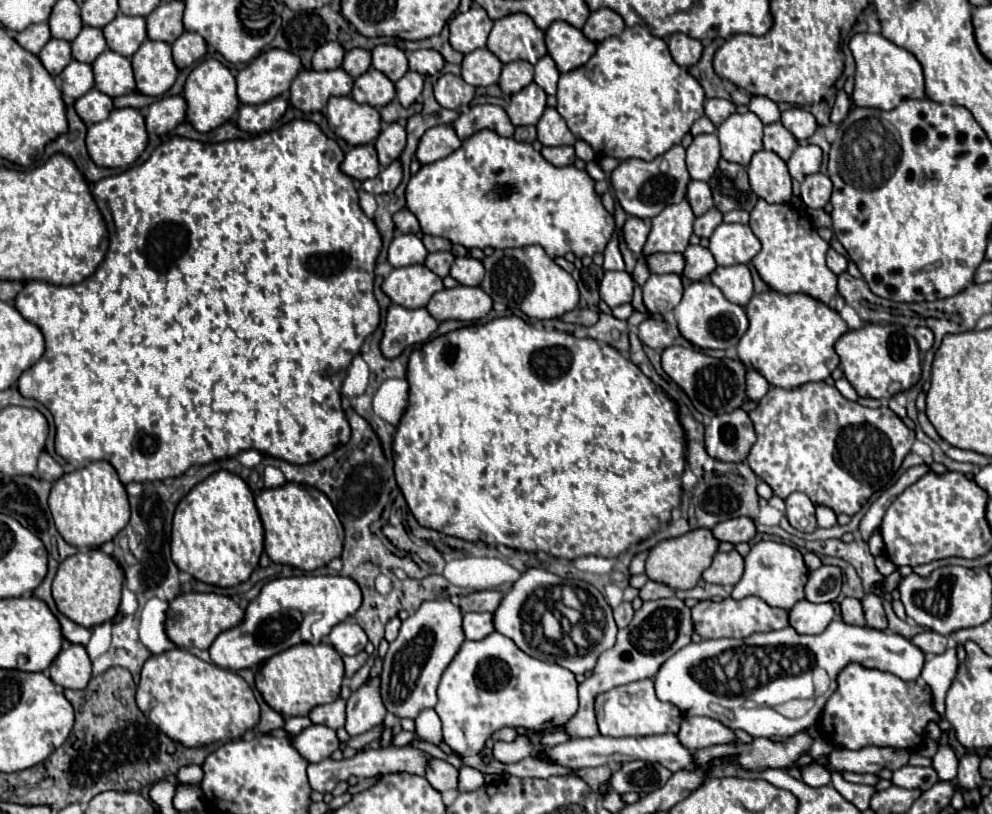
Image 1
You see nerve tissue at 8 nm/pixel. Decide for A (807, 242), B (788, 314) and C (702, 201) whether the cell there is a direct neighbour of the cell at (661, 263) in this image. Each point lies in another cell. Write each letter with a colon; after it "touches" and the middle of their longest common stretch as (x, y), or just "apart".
A: apart
B: apart
C: apart

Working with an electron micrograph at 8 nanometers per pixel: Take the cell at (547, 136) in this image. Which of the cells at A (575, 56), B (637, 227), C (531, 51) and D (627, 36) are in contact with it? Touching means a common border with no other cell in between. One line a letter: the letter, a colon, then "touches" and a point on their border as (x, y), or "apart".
A: apart
B: apart
C: apart
D: touches (566, 123)

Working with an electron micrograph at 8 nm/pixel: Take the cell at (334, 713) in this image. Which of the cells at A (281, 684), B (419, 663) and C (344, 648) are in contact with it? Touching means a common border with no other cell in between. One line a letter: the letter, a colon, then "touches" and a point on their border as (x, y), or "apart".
A: touches (323, 704)
B: apart
C: apart

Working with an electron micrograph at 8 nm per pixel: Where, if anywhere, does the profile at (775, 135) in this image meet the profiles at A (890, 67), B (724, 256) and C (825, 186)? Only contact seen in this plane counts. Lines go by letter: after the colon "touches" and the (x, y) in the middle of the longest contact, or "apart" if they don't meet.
A: apart
B: apart
C: apart

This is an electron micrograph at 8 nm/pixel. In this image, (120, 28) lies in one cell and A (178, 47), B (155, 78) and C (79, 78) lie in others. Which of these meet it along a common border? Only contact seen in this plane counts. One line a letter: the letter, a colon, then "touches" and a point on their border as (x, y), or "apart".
A: apart
B: touches (138, 48)
C: apart

